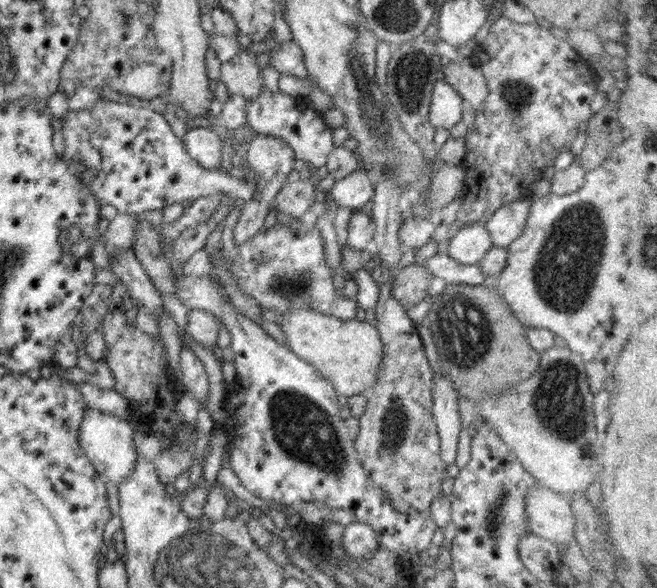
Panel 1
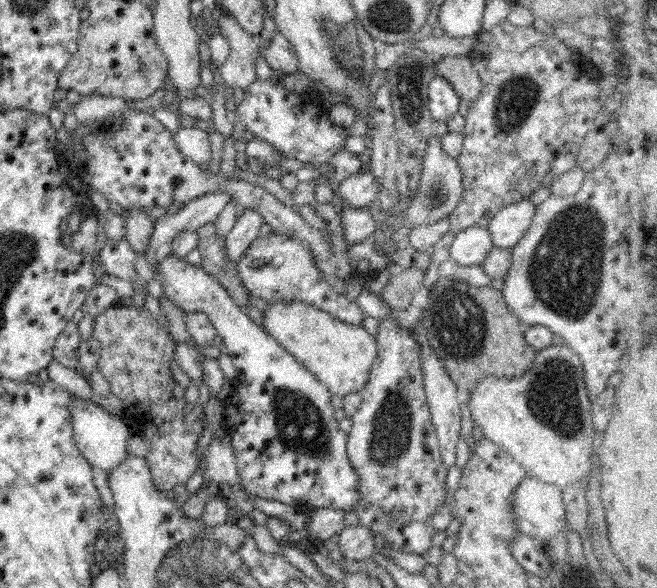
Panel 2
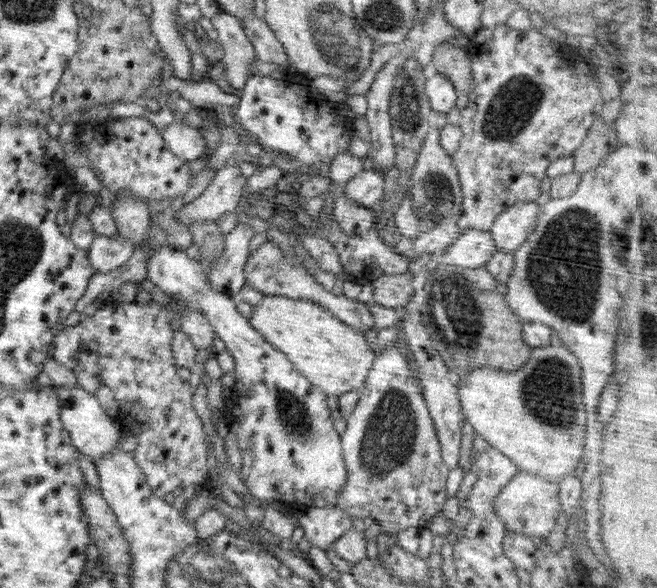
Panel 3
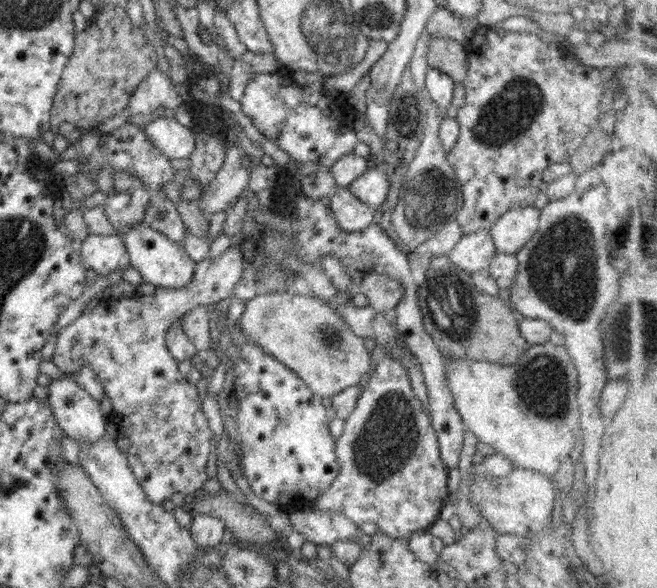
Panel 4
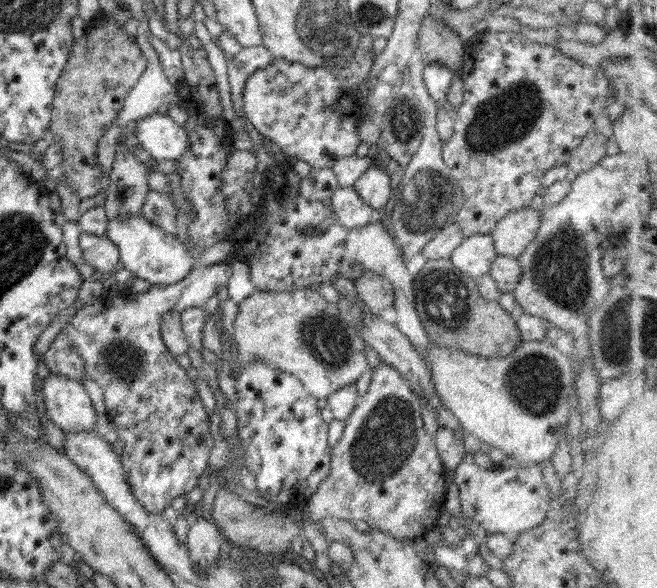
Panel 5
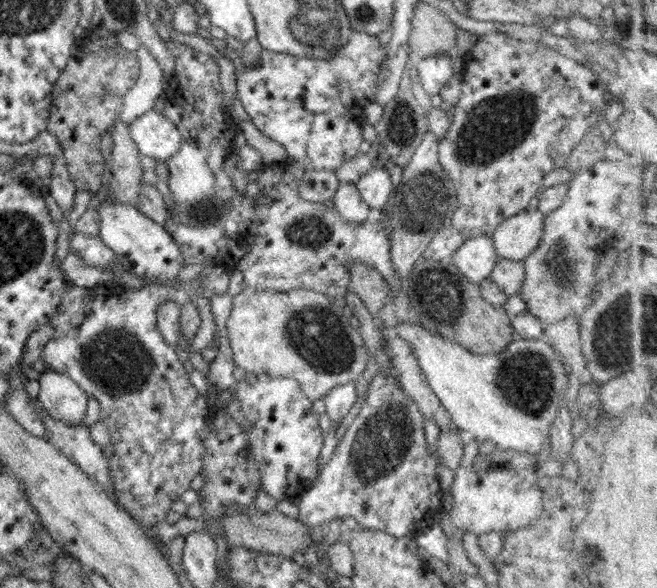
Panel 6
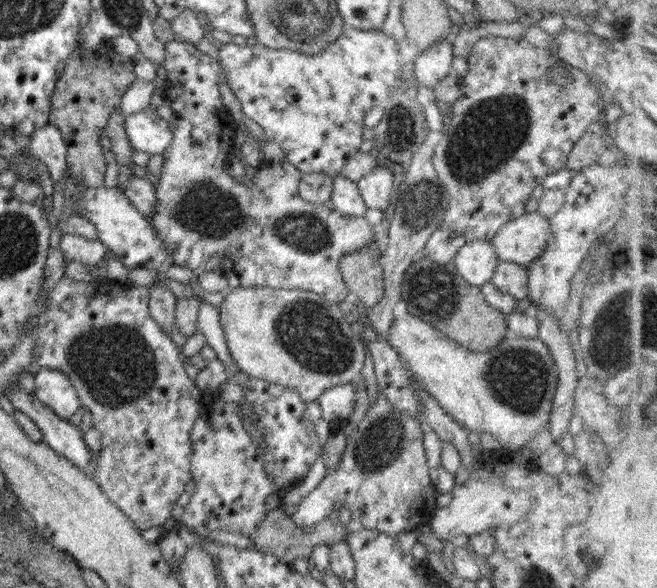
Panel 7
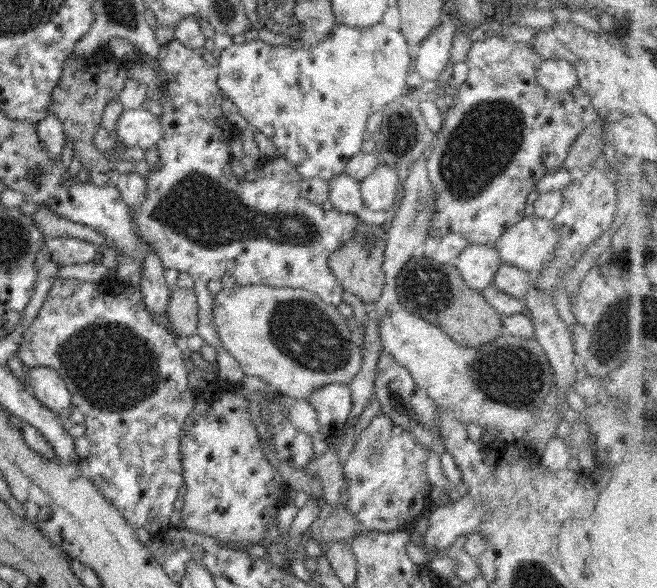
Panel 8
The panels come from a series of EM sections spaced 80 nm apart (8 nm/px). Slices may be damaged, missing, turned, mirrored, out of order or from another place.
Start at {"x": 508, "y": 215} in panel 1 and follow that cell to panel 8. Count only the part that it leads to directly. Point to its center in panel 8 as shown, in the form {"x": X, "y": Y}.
{"x": 530, "y": 245}

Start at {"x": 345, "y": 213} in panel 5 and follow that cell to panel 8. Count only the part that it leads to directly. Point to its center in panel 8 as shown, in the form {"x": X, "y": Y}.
{"x": 345, "y": 194}

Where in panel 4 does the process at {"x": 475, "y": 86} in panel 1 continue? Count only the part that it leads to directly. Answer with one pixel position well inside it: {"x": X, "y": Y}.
{"x": 444, "y": 54}

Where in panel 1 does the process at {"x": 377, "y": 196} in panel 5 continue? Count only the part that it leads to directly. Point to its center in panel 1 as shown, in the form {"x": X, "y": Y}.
{"x": 356, "y": 191}

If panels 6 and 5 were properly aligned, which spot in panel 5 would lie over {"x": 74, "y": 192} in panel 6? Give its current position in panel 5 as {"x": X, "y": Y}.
{"x": 74, "y": 192}

